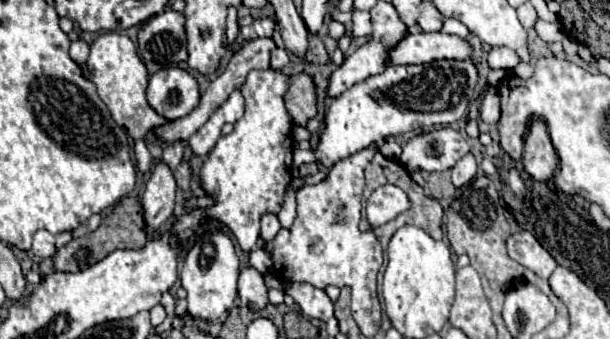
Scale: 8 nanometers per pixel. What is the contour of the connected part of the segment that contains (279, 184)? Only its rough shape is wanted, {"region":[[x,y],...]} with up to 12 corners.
{"region":[[254,69],[244,117],[200,171],[216,205],[180,217],[214,217],[252,251],[264,211],[292,181],[288,79]]}

